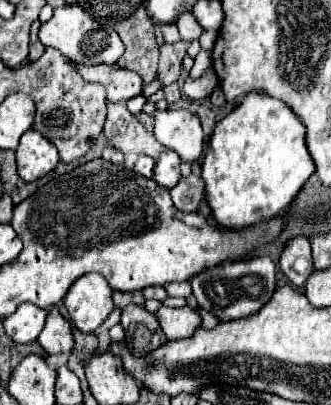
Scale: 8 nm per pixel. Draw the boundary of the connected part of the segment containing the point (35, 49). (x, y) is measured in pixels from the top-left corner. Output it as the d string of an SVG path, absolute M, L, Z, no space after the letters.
M39 20L33 24L33 28L31 28L31 46L29 46L29 60L27 62L33 62L33 60L37 60L37 58L41 58L41 54L45 52L45 46L39 42L39 38L37 38L37 32L39 32Z

